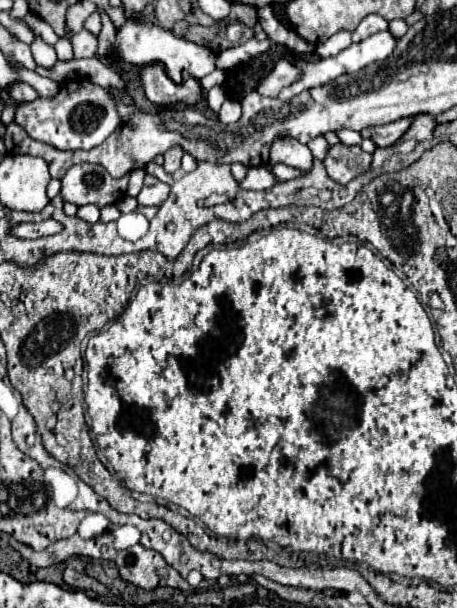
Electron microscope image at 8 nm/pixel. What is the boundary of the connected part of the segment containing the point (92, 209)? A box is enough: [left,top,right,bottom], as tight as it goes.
[76,204,100,224]

